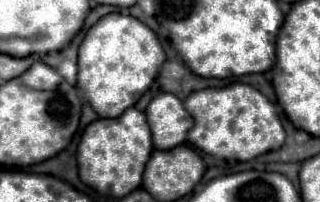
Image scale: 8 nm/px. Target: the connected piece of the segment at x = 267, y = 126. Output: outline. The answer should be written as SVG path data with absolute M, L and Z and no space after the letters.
M249 84L191 92L185 100L185 108L195 120L195 126L189 130L189 142L195 148L223 160L253 160L265 152L279 150L285 140L285 130L275 112L275 105Z

